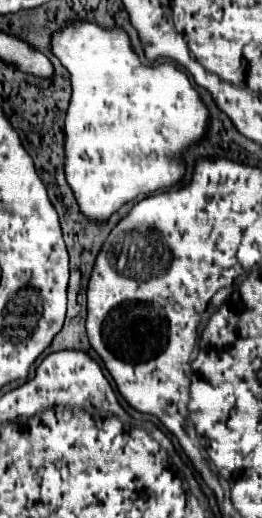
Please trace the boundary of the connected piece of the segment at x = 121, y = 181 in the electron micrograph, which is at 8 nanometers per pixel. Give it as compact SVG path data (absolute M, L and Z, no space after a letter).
M76 20L76 24L66 24L60 32L56 32L56 36L52 36L50 48L68 70L74 88L64 120L66 180L74 192L80 212L96 226L106 224L126 202L178 184L186 174L186 166L182 162L184 150L206 136L210 122L210 112L200 94L192 88L188 76L178 72L174 64L142 64L124 36L126 32L122 28L100 28L96 22Z

